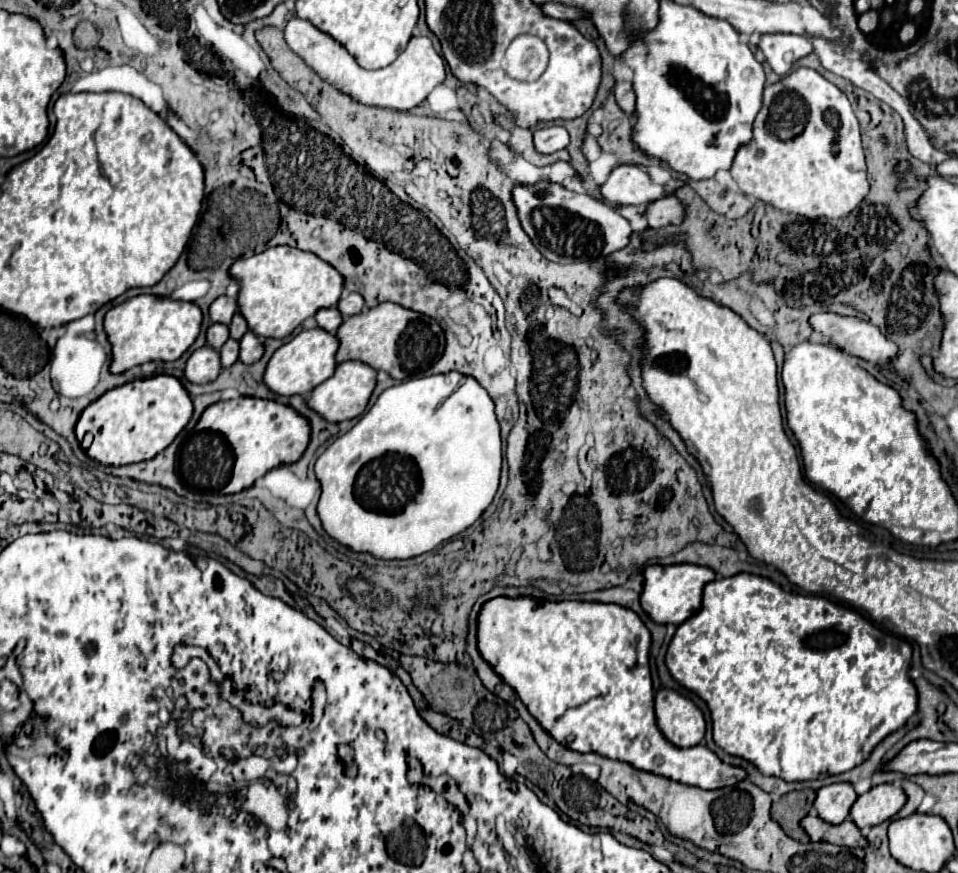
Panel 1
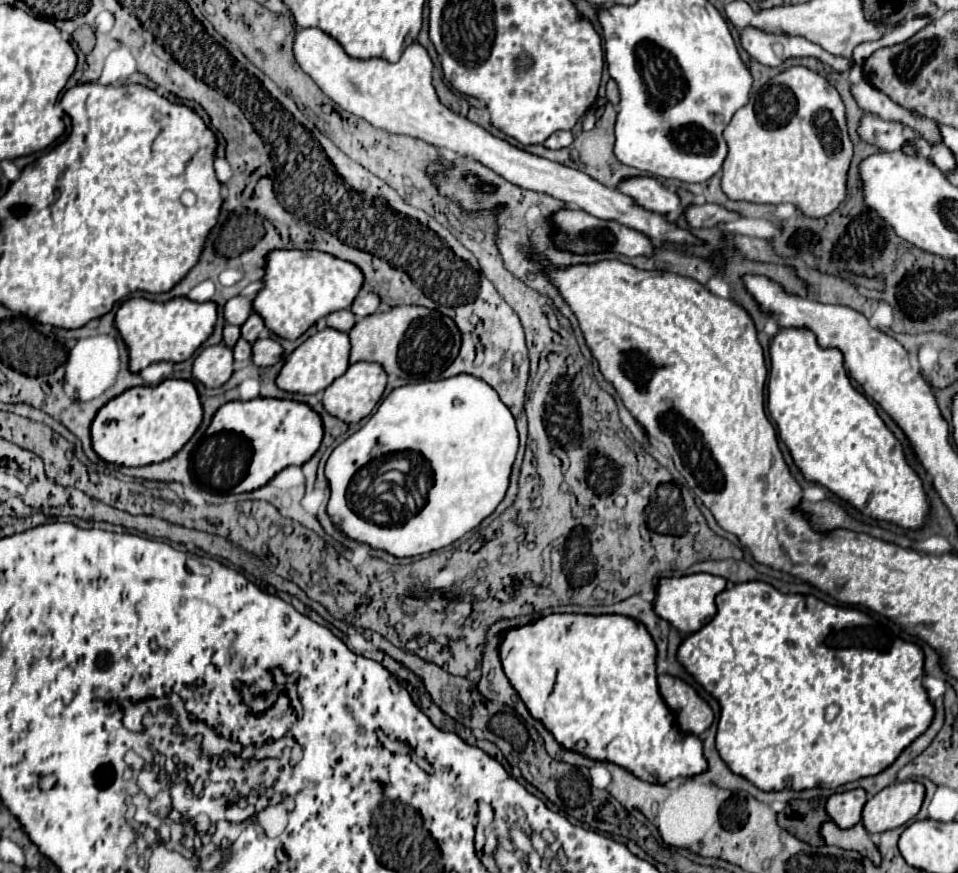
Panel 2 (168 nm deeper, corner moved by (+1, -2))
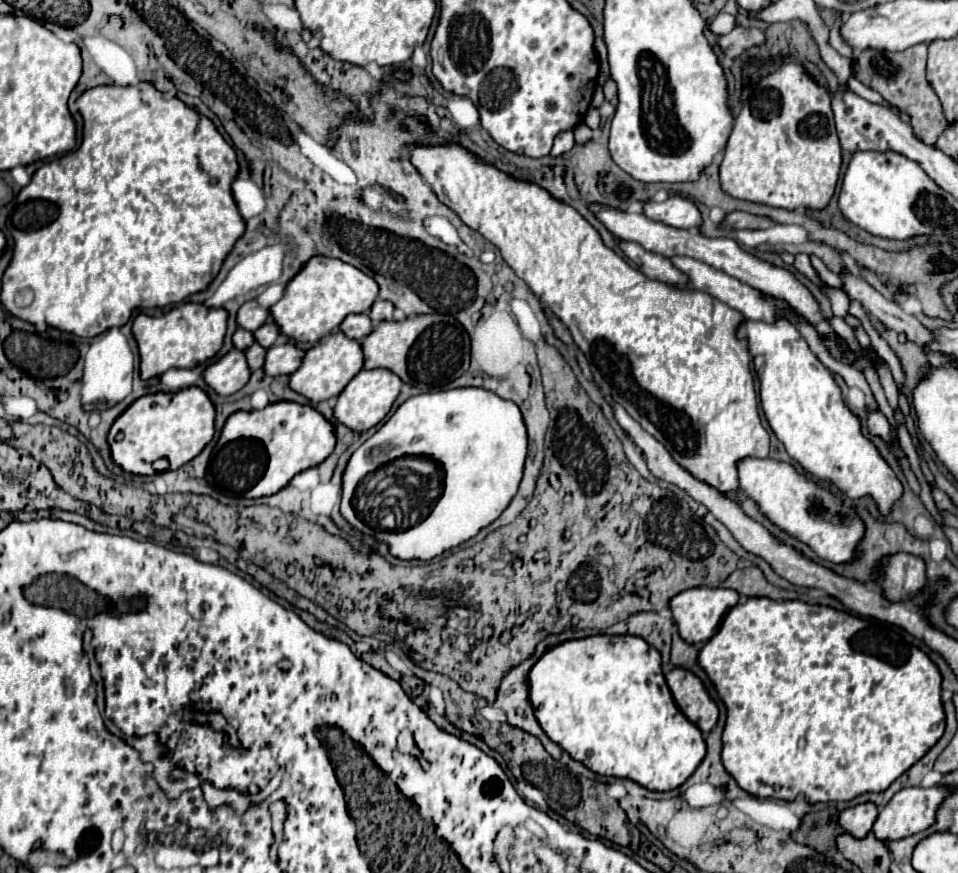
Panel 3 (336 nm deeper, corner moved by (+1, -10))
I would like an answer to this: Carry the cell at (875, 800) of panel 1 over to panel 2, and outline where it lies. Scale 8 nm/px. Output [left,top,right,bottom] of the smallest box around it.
[862,782,924,834]

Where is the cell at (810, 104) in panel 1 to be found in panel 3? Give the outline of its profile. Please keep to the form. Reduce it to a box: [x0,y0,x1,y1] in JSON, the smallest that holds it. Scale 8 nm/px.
[720,62,842,210]

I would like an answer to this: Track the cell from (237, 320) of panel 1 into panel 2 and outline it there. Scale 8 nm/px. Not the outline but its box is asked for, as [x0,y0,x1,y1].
[240,312,264,342]

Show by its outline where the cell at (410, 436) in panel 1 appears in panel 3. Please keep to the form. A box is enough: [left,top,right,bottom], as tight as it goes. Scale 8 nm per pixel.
[342,388,528,560]

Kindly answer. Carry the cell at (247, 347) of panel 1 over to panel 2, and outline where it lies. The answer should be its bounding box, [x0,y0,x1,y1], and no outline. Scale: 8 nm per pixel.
[252,338,282,366]

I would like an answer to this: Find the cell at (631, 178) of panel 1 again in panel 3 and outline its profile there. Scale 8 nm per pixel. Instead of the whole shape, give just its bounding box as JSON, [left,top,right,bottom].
[644,196,702,228]

